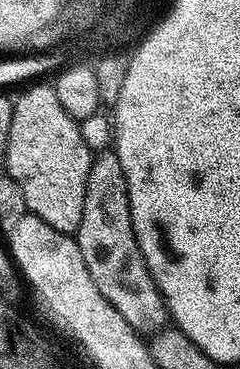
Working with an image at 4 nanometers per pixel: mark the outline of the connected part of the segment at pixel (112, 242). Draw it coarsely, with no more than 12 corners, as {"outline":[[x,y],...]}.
{"outline":[[90,161],[76,239],[84,266],[139,334],[168,324],[136,242],[124,166]]}

